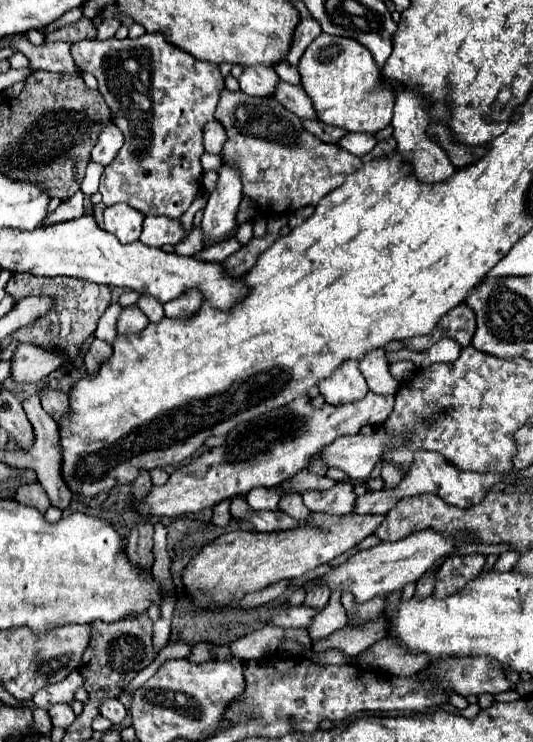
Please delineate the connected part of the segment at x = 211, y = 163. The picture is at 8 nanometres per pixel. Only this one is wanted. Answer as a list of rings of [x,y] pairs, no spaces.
[[[204,152],[204,154],[200,156],[200,164],[202,164],[202,170],[204,170],[204,172],[216,170],[216,168],[220,168],[220,164],[222,164],[222,156],[220,156],[220,154],[208,154],[208,152]]]

